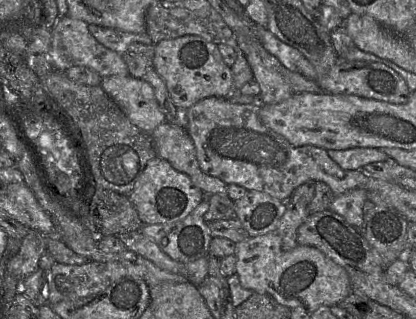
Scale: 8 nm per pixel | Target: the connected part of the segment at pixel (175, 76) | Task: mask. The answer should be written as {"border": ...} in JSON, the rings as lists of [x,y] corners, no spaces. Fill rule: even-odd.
{"border":[[[197,35],[156,43],[153,68],[164,80],[176,108],[188,109],[205,98],[229,97],[234,92],[231,68],[224,62],[218,46]]]}

